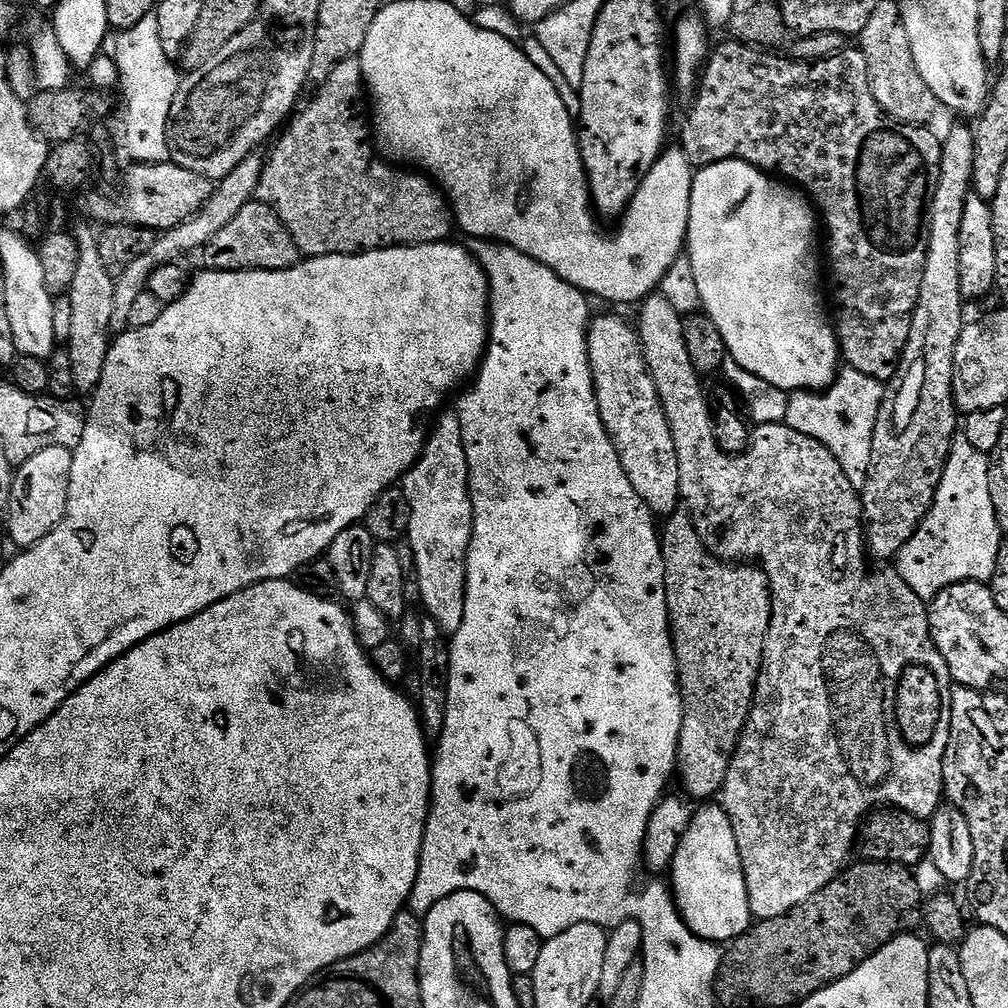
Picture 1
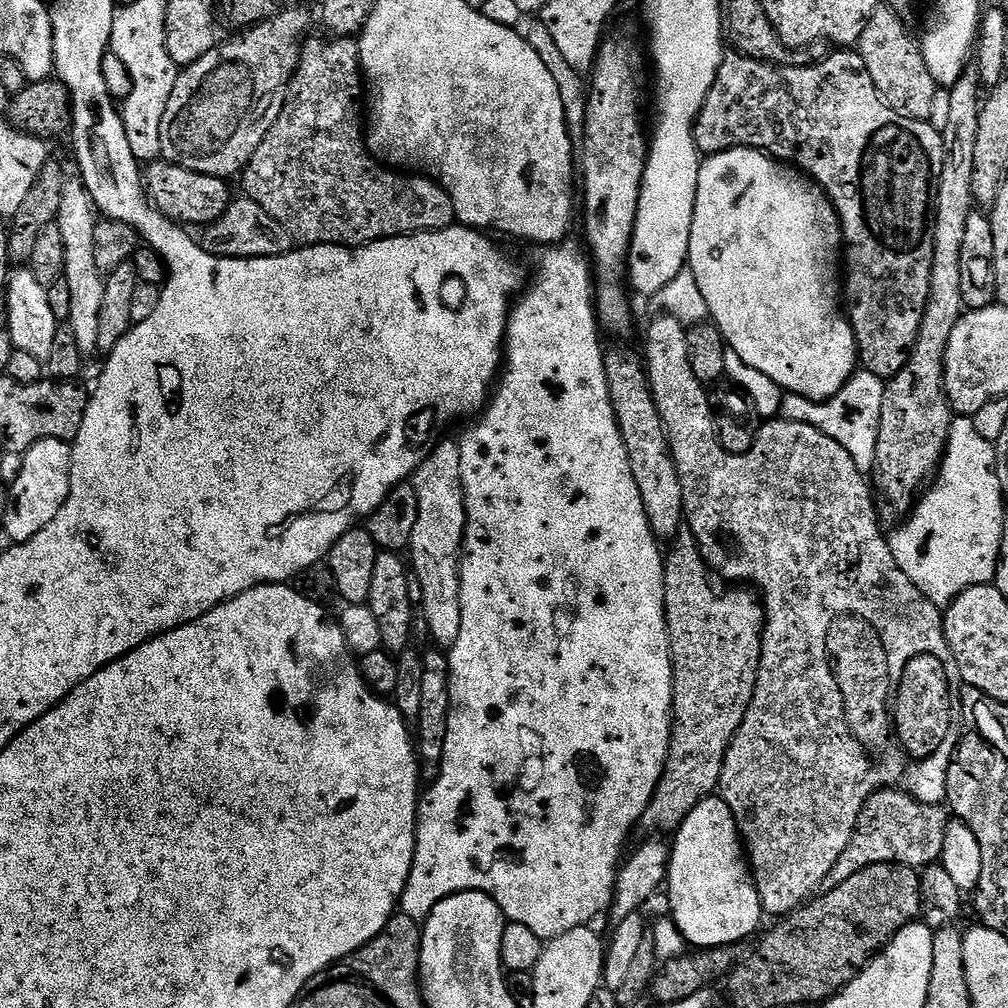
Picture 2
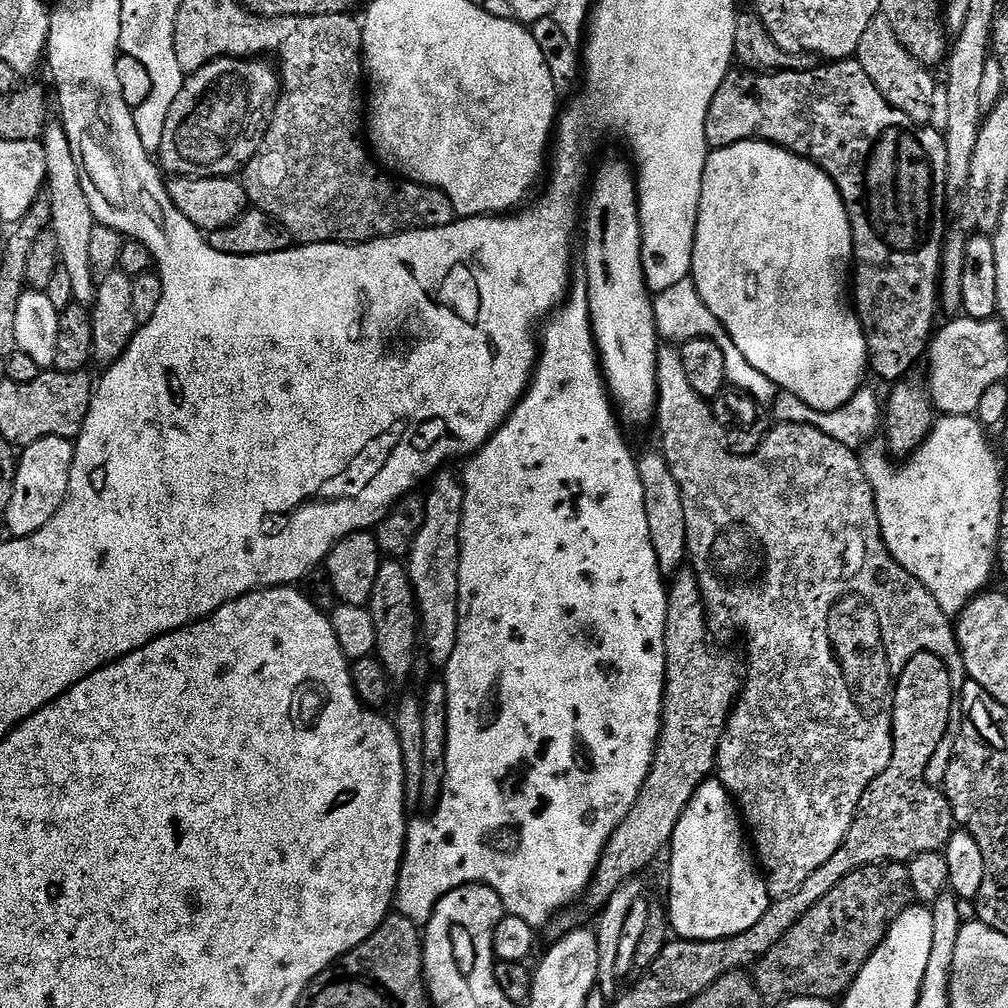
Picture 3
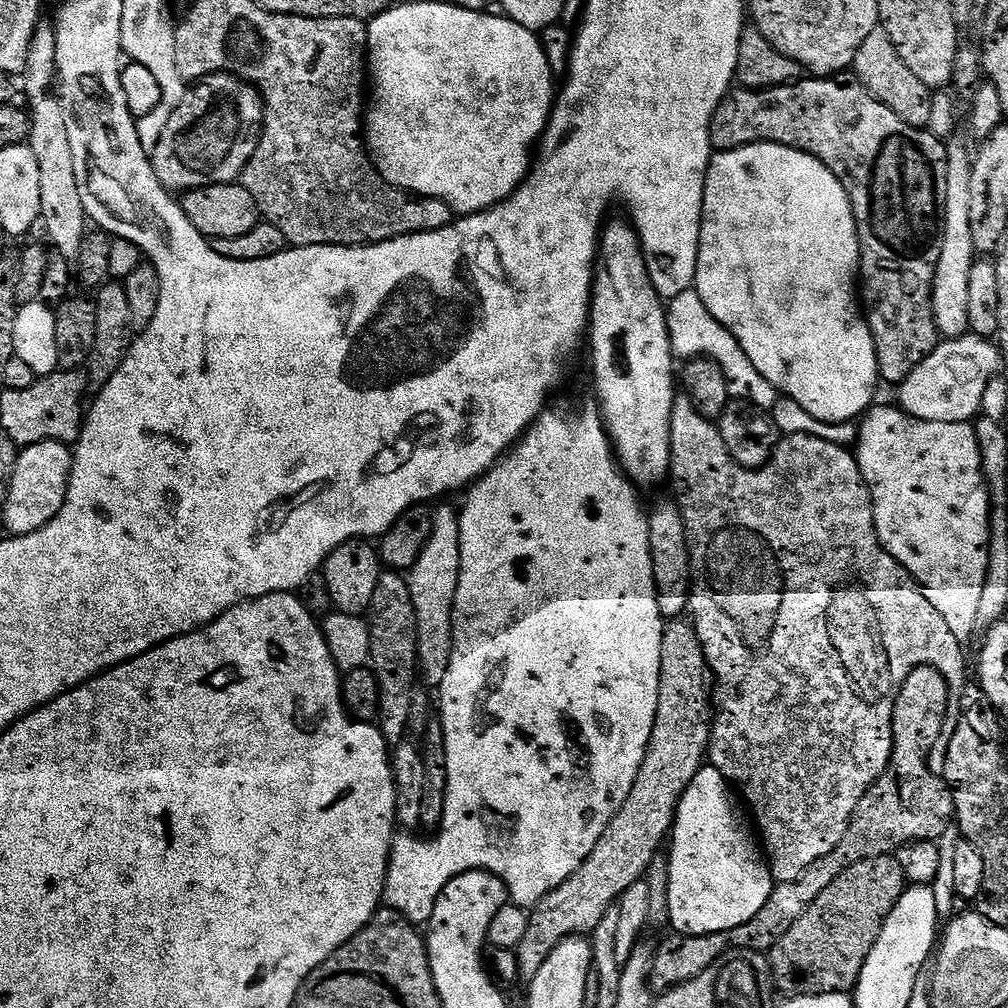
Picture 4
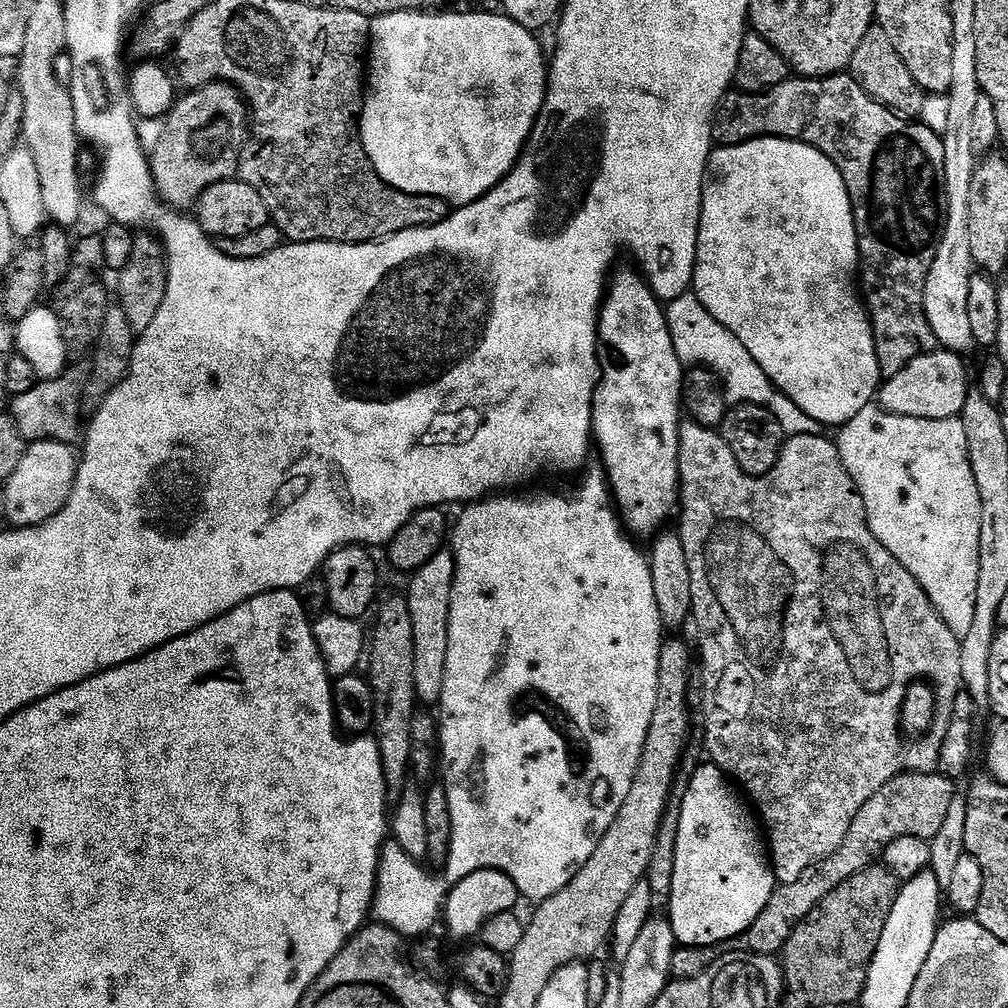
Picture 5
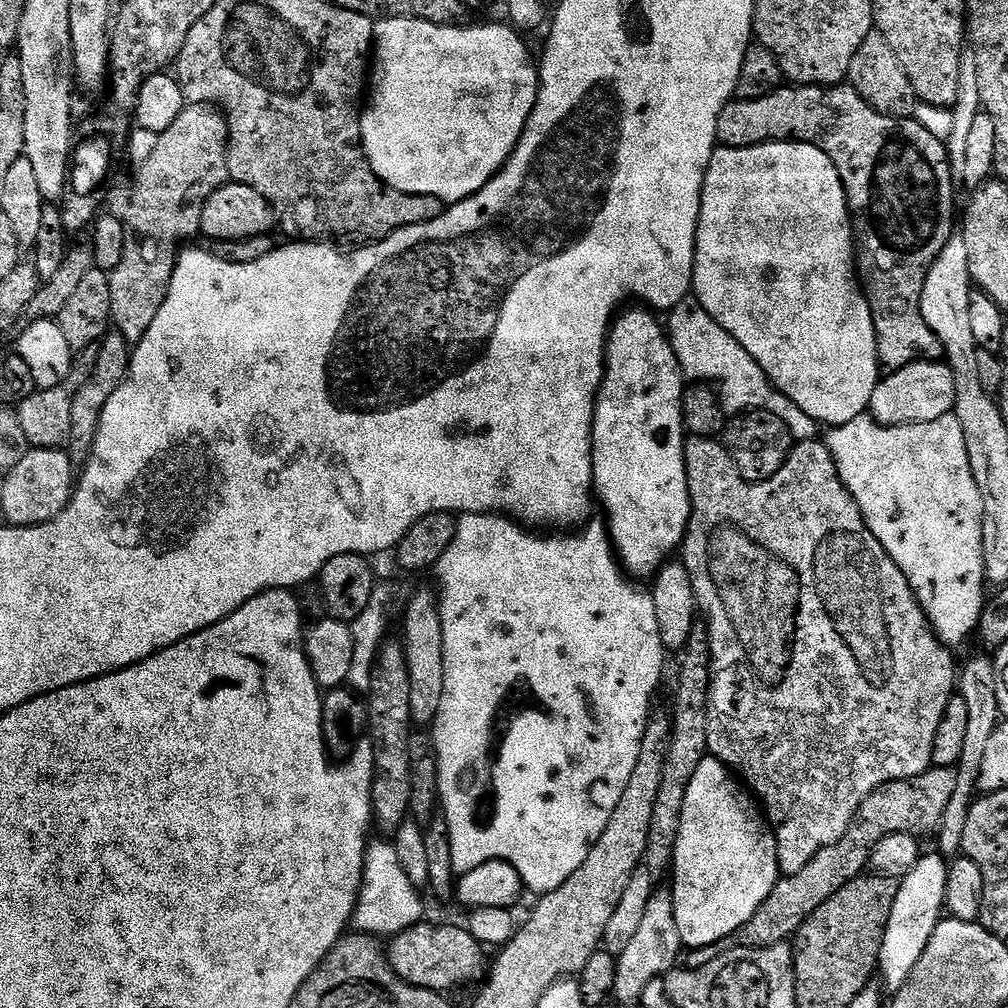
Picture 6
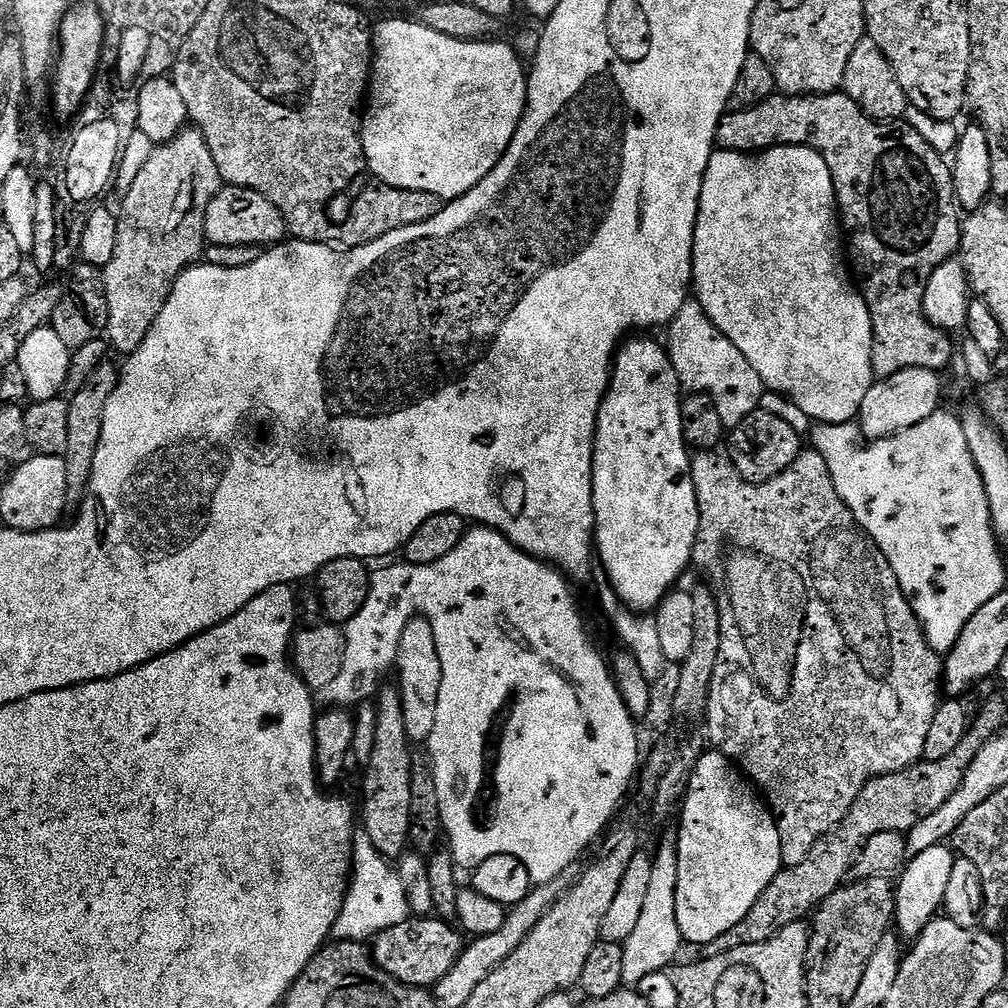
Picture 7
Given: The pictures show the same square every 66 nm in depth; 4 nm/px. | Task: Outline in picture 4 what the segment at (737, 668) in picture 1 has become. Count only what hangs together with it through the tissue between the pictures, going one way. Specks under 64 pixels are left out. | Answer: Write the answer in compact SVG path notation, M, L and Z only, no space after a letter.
M672 618L662 634L662 666L658 674L658 708L654 730L638 778L624 805L614 814L598 846L582 866L562 886L542 898L528 917L526 938L514 951L521 977L532 981L542 970L549 954L569 936L587 937L602 922L606 910L620 895L647 873L652 859L661 851L660 843L669 839L676 823L680 795L690 786L694 774L705 767L708 743L712 741L714 704L710 699L710 669L704 661L704 645L691 619Z

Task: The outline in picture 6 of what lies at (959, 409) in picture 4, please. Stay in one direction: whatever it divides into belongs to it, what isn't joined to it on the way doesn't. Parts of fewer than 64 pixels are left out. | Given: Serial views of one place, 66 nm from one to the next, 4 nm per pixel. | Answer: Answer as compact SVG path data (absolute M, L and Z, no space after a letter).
M919 360L897 372L888 372L877 384L870 415L882 426L934 422L949 415L956 406L954 374L947 362Z

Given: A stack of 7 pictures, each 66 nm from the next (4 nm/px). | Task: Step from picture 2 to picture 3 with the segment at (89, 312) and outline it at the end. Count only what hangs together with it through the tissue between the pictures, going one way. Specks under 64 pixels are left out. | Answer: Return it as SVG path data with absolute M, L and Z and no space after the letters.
M49 123L42 137L46 156L46 198L50 202L52 223L50 230L58 238L60 266L64 267L71 277L73 301L77 304L91 306L95 302L97 280L92 276L92 251L90 250L90 230L97 226L90 210L90 202L86 202L86 190L82 190L82 178L78 170L78 162L74 162L74 154L70 150L70 138L66 138L66 130L59 123Z

